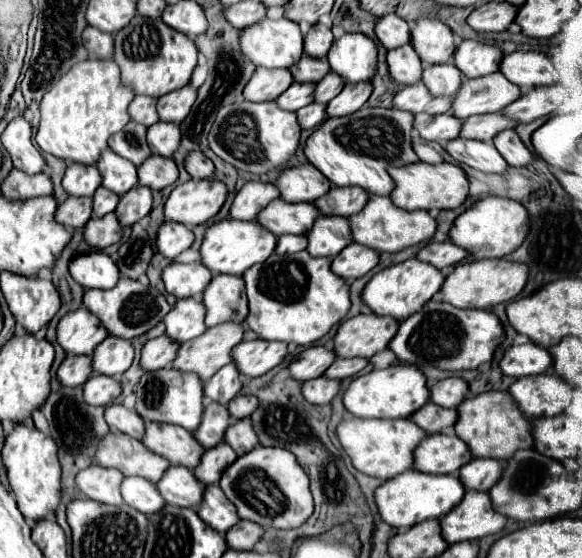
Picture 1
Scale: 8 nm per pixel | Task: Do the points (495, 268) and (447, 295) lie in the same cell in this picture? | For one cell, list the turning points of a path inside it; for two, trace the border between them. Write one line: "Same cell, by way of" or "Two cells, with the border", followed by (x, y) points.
Same cell, by way of (472, 283)

